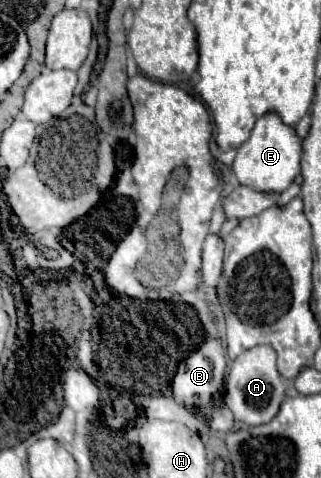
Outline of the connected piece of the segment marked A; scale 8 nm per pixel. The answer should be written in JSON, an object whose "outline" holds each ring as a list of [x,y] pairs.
{"outline":[[[260,344],[260,346],[246,350],[244,354],[240,354],[232,362],[232,368],[224,382],[224,388],[226,388],[224,402],[232,410],[236,420],[240,420],[248,426],[260,426],[260,424],[270,422],[278,414],[282,400],[286,398],[286,388],[280,378],[278,368],[276,368],[274,348],[270,344]]]}

